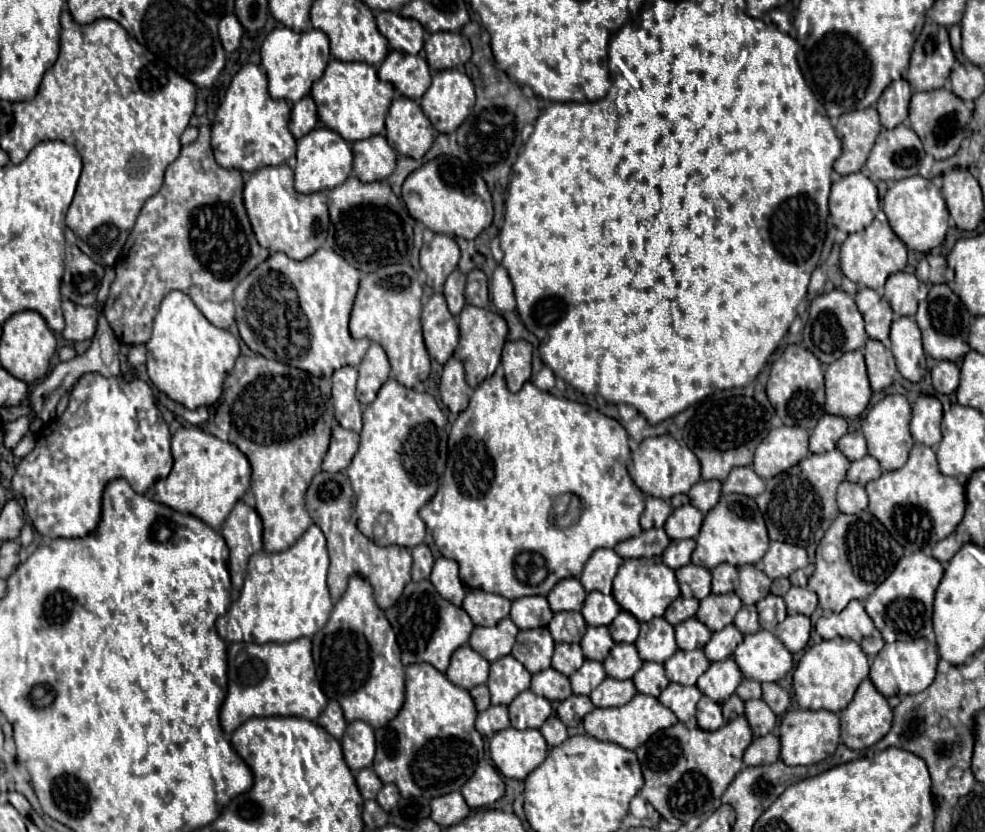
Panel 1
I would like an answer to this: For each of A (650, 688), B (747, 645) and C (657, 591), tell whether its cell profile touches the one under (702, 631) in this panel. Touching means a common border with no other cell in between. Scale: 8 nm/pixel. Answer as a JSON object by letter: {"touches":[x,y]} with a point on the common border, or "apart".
{"A":"apart","B":"apart","C":"apart"}

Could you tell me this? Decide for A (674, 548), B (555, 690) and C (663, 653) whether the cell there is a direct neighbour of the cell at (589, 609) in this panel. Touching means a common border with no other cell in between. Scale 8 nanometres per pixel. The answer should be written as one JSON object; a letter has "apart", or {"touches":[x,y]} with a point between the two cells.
{"A":"apart","B":"apart","C":"apart"}

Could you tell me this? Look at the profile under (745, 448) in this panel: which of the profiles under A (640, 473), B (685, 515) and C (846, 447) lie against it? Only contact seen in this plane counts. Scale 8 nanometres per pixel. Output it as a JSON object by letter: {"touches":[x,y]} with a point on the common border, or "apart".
{"A":{"touches":[695,456]},"B":"apart","C":"apart"}

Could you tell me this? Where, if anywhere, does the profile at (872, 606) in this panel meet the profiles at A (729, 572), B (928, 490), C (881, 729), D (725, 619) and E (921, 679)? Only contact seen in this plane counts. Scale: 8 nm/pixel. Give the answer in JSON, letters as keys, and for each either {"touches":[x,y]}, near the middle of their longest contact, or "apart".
{"A":"apart","B":{"touches":[916,550]},"C":"apart","D":"apart","E":{"touches":[898,640]}}

